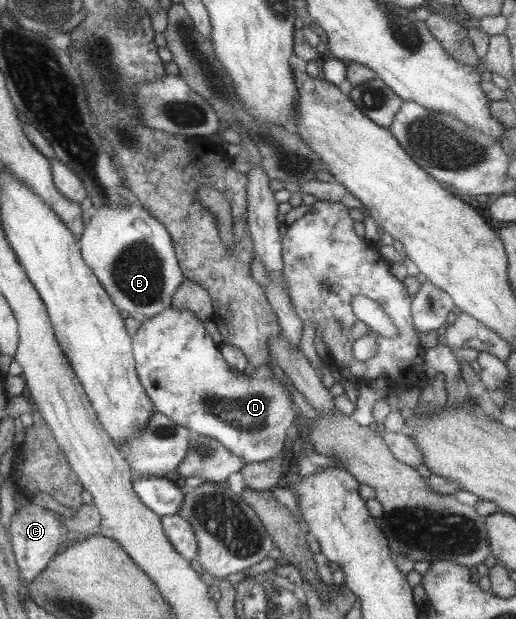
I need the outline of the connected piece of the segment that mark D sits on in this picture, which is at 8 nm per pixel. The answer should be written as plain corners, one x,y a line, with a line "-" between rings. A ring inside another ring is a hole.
168,306
159,314
155,314
151,318
145,319
140,323
135,335
132,336
131,344
135,371
137,372
139,383
143,385
145,393
147,394
147,397
149,397
151,405
153,405
154,411
167,416
167,418
170,418
179,426
184,426
195,435
203,435
218,440
231,454
241,458
243,463
261,462
262,460
276,457
281,452
284,440
287,436
287,430
289,429
289,426
293,424
294,420
296,420
295,414
297,414
297,408
291,401
289,390
280,381
256,381
251,378
251,376
245,376
243,372
231,370
222,358
219,350
220,348
215,345
215,342
213,342
210,336
205,332
202,321
196,316
193,316
193,313
190,310
177,310

